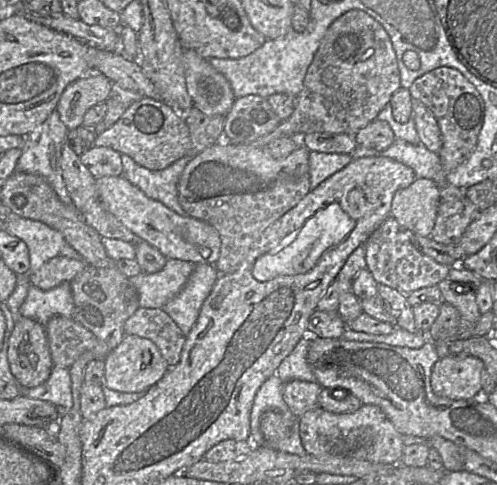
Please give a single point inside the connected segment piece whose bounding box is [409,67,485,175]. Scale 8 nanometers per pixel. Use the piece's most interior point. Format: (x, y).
(459, 109)

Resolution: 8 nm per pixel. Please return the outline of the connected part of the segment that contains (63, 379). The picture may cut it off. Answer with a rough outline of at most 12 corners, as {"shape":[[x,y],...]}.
{"shape":[[54,365],[34,388],[21,386],[30,399],[49,401],[60,416],[73,406],[68,368]]}

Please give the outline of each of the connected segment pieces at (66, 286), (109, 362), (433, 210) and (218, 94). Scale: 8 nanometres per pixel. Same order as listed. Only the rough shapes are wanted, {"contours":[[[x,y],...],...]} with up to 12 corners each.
{"contours":[[[70,282],[30,285],[20,315],[43,325],[74,317]],[[125,335],[102,386],[148,391],[169,370],[155,343]],[[426,178],[398,190],[390,216],[417,236],[434,227],[441,188]],[[183,49],[193,106],[225,116],[236,99],[208,59]]]}

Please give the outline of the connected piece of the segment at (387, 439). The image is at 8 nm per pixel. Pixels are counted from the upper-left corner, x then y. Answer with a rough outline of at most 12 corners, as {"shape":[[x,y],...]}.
{"shape":[[376,405],[297,419],[307,454],[399,463],[403,436]]}

